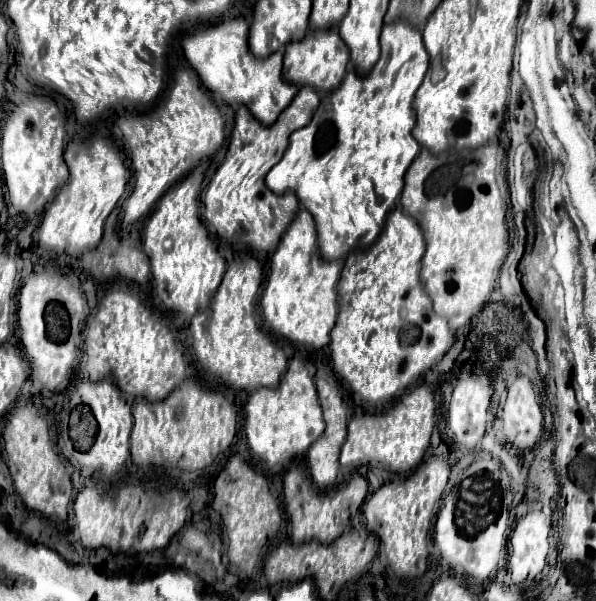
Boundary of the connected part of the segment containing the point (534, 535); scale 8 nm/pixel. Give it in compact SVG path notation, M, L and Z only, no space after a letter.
M540 509L528 511L518 519L508 543L508 573L512 583L520 585L534 579L546 565L550 551L552 519Z

